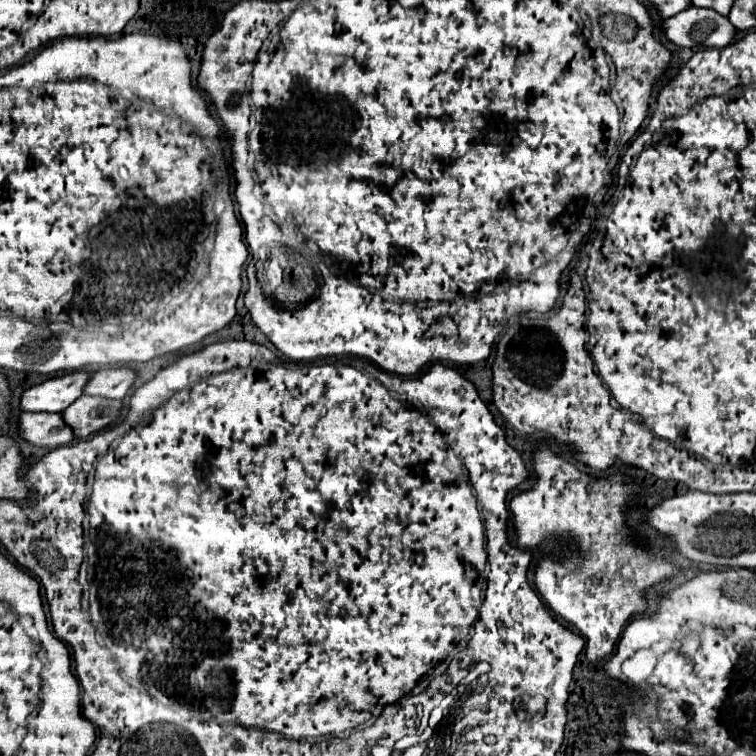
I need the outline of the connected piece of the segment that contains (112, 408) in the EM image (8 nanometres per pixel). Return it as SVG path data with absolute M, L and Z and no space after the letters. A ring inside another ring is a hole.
M82 395L62 413L64 421L74 429L76 439L82 439L116 423L122 415L122 401Z

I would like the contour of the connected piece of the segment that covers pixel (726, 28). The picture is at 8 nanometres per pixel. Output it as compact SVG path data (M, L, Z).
M688 7L666 19L662 27L666 37L680 47L726 47L738 33L726 15L714 13L712 9L694 7Z

